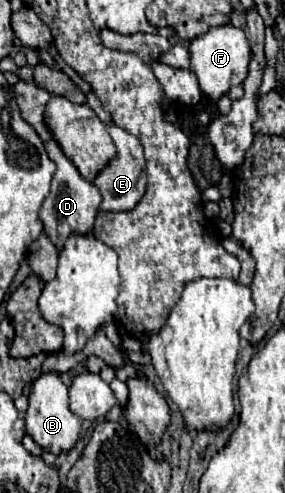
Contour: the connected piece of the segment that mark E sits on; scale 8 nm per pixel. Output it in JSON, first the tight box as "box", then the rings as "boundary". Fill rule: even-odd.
{"box":[93,123,147,211],"boundary":[[[105,123],[115,147],[117,147],[117,155],[113,157],[113,161],[109,165],[105,165],[105,169],[95,177],[93,185],[101,191],[103,195],[103,203],[101,209],[103,211],[131,211],[143,197],[145,187],[147,187],[147,173],[145,173],[145,155],[143,155],[143,147],[137,141],[135,135],[127,133],[125,129],[117,127],[115,123]]]}

